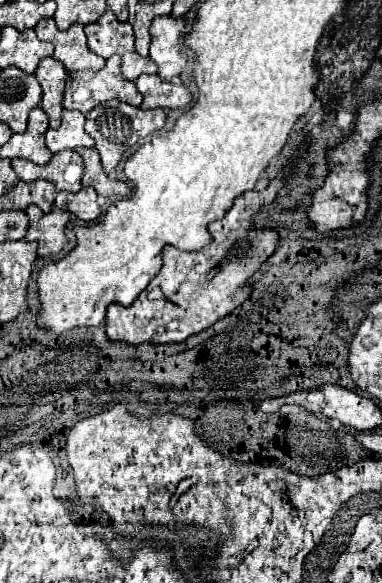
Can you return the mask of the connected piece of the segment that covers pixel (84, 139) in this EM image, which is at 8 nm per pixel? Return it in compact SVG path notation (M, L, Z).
M63 110L61 126L57 130L47 130L45 140L49 150L61 152L61 150L75 150L75 148L91 148L95 142L93 138L83 130L85 116L77 114L77 110Z

